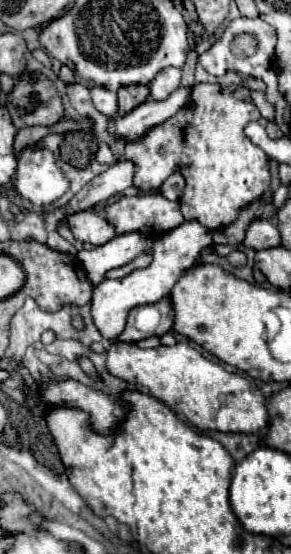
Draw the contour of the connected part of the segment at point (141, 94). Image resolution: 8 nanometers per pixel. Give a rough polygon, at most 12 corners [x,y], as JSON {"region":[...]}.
{"region":[[147,85],[121,87],[119,115],[149,97]]}

